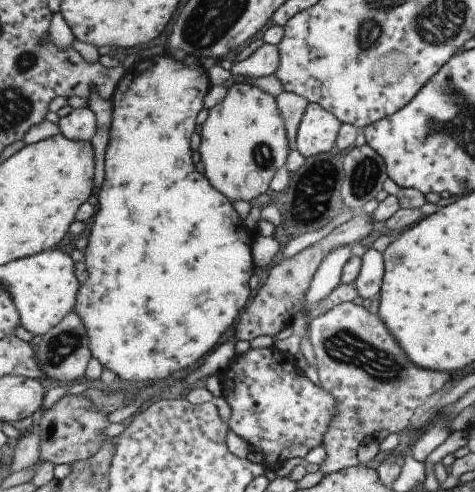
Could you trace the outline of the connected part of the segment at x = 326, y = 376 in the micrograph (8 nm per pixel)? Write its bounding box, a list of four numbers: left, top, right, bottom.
[307,302,450,475]

